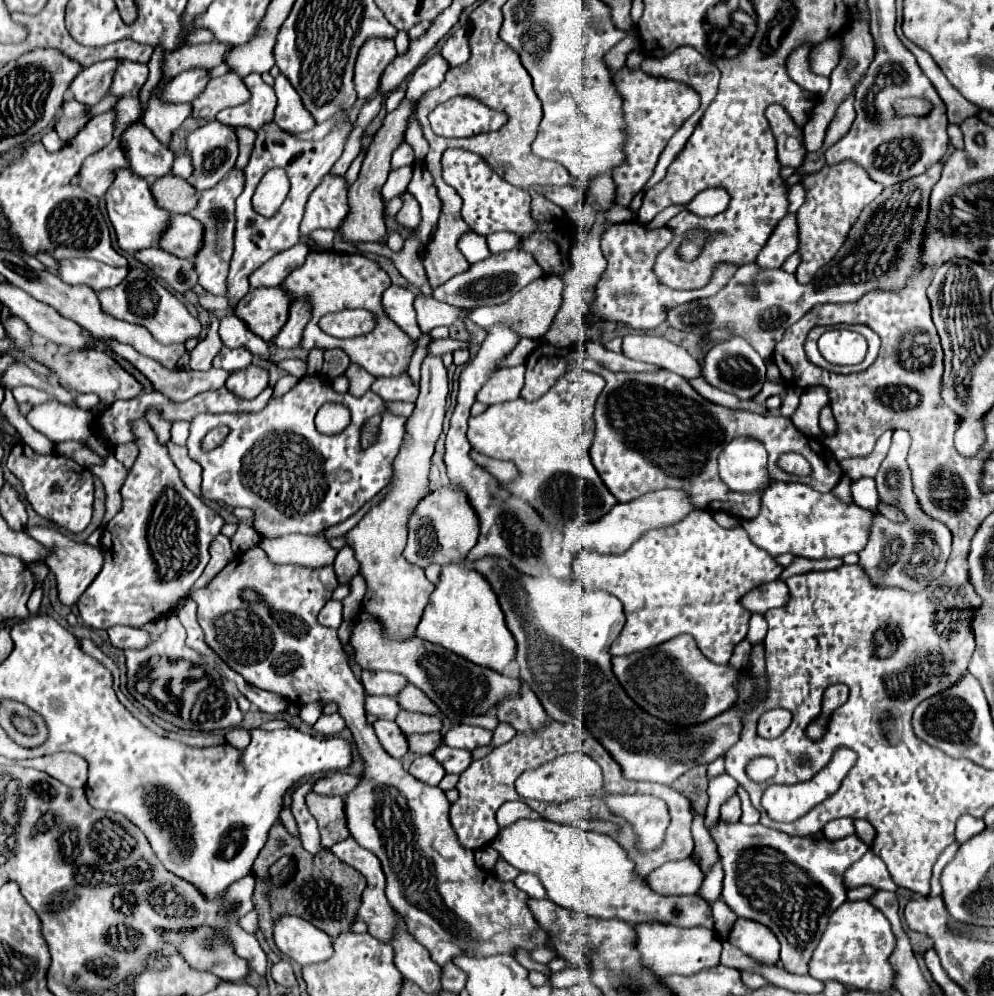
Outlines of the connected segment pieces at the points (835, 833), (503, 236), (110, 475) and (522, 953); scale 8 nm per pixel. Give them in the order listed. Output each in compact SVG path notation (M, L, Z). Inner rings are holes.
M838 818L838 820L832 820L824 826L824 836L828 840L840 840L846 834L852 834L852 832L854 832L852 818Z
M496 232L486 237L488 247L492 254L499 254L517 247L519 240L511 232Z
M114 454L104 458L104 464L96 464L90 470L92 470L94 476L98 476L102 480L104 490L106 490L106 514L104 514L104 520L102 520L102 528L106 528L106 524L112 520L112 516L116 516L122 508L120 488L126 480L128 470L114 458Z
M516 948L516 950L514 950L514 958L516 958L520 964L524 964L528 970L540 970L540 972L544 972L548 978L551 975L548 966L544 966L544 964L536 964L536 962L532 962L532 960L528 958L528 950L526 950L526 948Z

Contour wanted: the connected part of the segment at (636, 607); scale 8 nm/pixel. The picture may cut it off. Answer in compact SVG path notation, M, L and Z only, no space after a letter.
M698 510L688 514L678 524L660 530L648 530L620 556L580 552L574 560L574 578L584 588L606 590L612 596L616 596L624 606L626 624L610 648L612 656L624 656L638 650L648 650L668 642L674 636L690 634L694 636L700 652L716 664L728 664L736 642L746 638L750 612L744 610L738 600L752 588L764 584L764 580L780 578L780 572L782 568L774 562L774 558L750 542L742 525L726 530L718 526L708 512L698 512Z

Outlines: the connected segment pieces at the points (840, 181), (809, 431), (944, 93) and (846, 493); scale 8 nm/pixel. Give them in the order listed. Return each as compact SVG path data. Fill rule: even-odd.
M851 160L826 166L818 172L804 174L802 184L806 188L806 202L800 206L796 218L798 218L798 254L802 258L796 280L800 284L806 284L814 278L818 268L830 262L830 258L836 256L838 248L846 240L846 234L850 226L856 222L858 214L884 190L882 184L874 182L864 168Z
M808 388L802 398L800 404L792 416L792 422L798 430L802 430L806 436L812 438L824 438L824 430L818 424L818 412L822 406L828 404L828 394L822 388Z
M918 48L916 52L916 60L918 60L918 66L922 68L922 72L928 76L928 80L934 84L936 92L940 94L940 98L944 100L946 108L948 108L948 122L954 122L954 124L960 124L962 120L966 120L968 116L974 116L978 112L978 108L974 104L970 104L968 100L964 100L952 86L950 82L946 80L946 76L942 74L942 70L934 64L934 60L922 50Z
M842 476L842 480L836 484L836 488L832 490L832 494L840 500L850 500L852 498L852 492L850 492L850 478L848 476Z

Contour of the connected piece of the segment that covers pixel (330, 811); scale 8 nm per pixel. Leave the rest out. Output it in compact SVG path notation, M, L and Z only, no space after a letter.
M308 792L306 804L318 822L324 848L332 848L336 842L350 836L346 828L344 800L340 796L320 796L316 792Z

